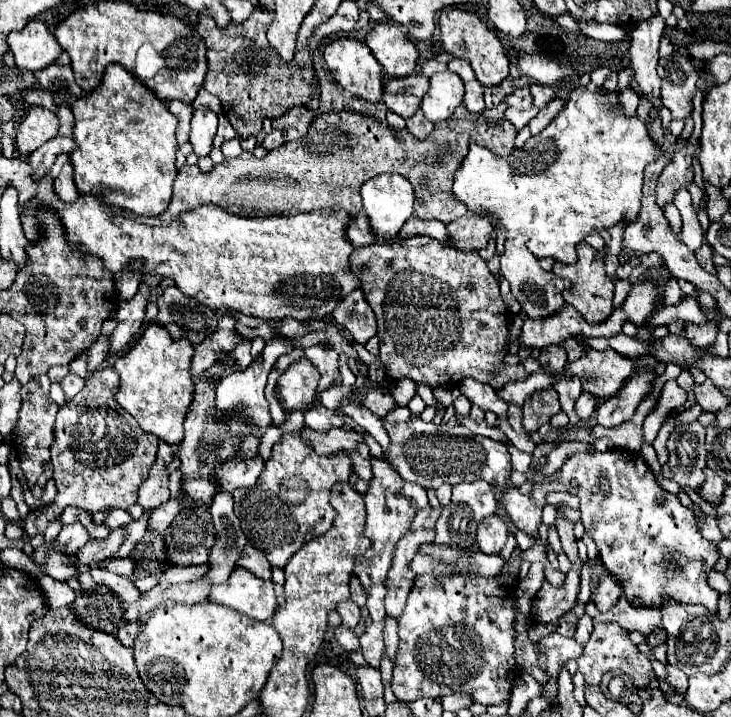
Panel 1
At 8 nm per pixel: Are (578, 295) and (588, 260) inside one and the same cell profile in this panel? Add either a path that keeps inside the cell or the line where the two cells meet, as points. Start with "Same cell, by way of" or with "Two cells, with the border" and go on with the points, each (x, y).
Same cell, by way of (580, 283)

